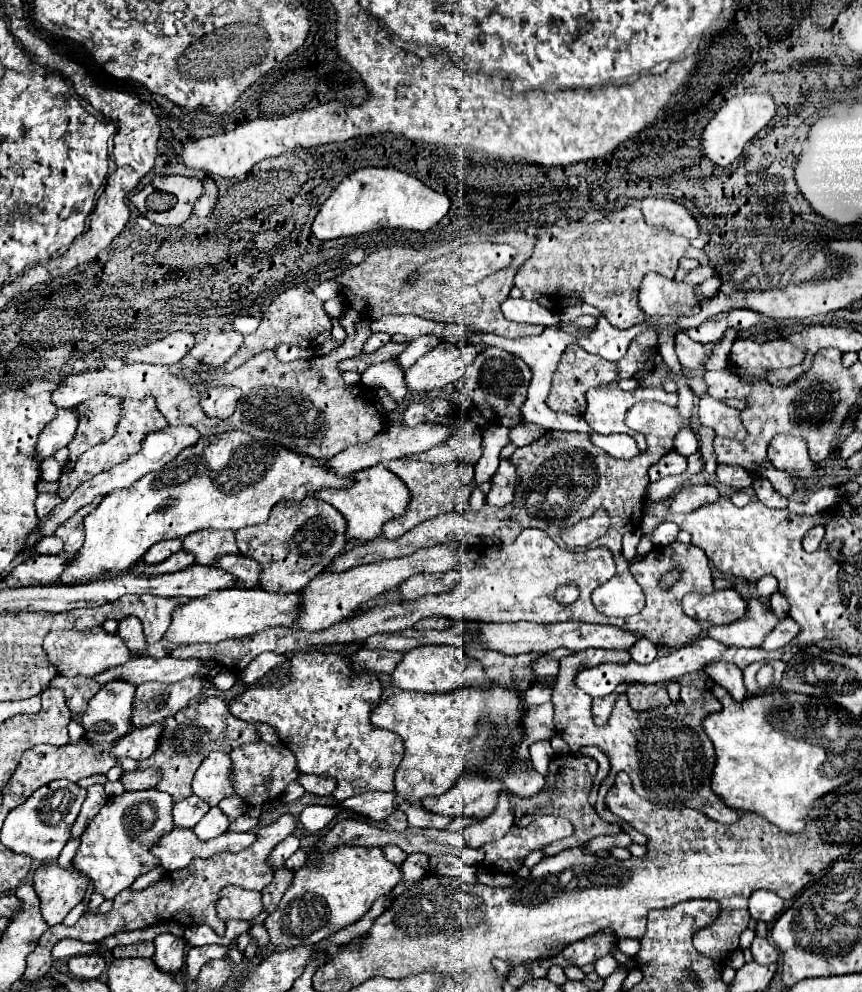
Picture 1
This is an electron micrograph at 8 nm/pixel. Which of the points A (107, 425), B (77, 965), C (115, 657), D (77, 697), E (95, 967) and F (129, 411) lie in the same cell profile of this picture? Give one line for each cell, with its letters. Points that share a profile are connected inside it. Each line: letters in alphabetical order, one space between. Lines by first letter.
A
B E
C
D
F

